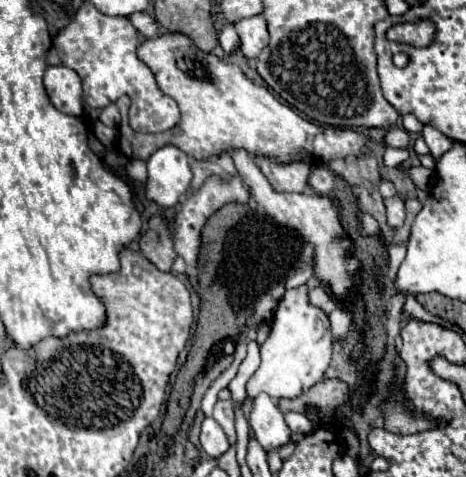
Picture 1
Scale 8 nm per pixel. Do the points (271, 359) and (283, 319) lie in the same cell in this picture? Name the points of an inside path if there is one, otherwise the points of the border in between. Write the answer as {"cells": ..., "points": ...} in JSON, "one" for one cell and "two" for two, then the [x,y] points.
{"cells":"one","points":[[281,342]]}

